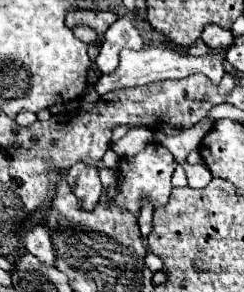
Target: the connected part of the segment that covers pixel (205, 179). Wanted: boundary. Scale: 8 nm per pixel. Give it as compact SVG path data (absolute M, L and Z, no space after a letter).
M186 165L186 177L188 177L188 185L192 187L206 187L212 179L206 167L190 167L190 165Z

